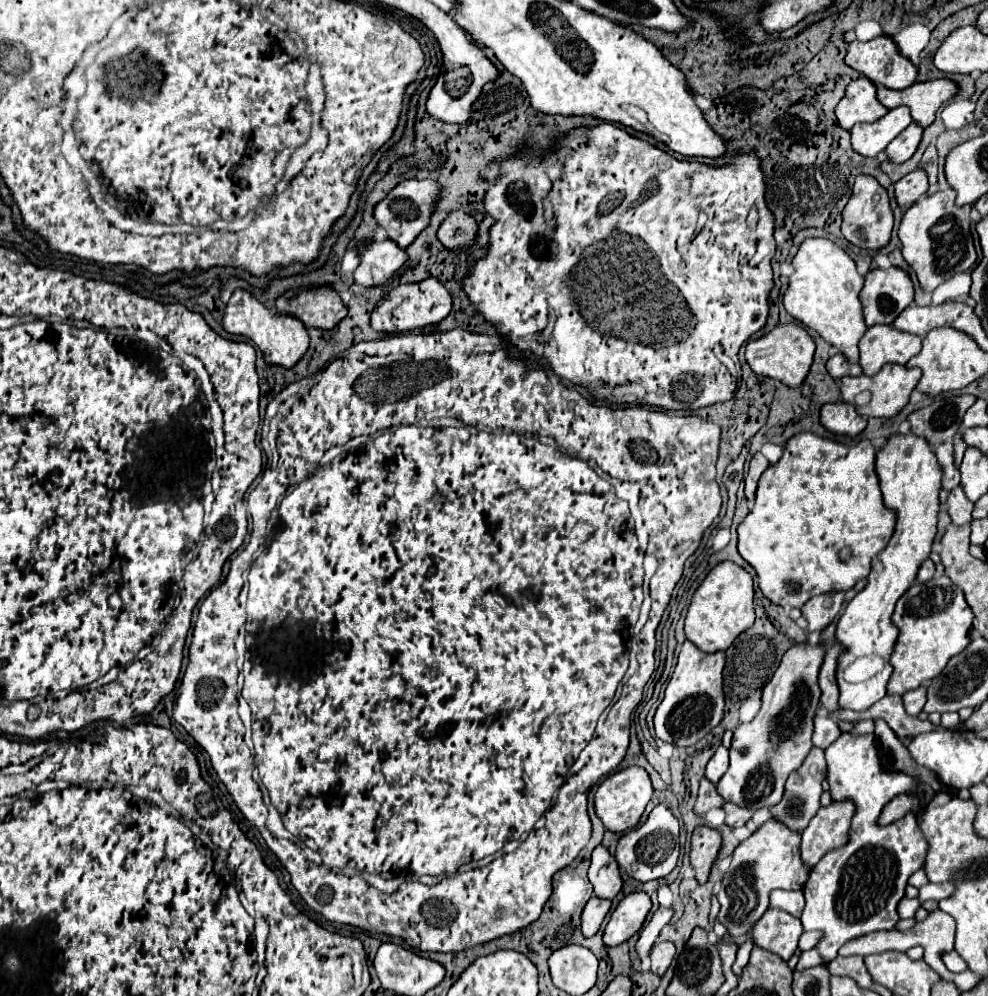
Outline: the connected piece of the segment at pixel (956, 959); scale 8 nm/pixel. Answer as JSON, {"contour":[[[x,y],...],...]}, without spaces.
{"contour":[[[954,951],[944,955],[944,965],[946,965],[950,971],[954,971],[954,973],[960,973],[960,971],[966,971],[966,969],[968,969],[966,963],[960,959],[960,955],[954,953]]]}

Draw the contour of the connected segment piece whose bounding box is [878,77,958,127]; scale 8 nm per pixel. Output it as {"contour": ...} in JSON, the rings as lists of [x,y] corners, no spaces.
{"contour":[[[934,79],[934,81],[916,81],[908,89],[888,89],[878,87],[878,101],[894,109],[898,105],[906,105],[912,111],[912,119],[922,127],[928,127],[934,121],[936,109],[958,95],[958,85],[952,79]]]}

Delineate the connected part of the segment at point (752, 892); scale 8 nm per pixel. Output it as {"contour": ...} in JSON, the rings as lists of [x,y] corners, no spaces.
{"contour":[[[768,819],[762,827],[758,827],[746,841],[742,841],[732,855],[732,865],[722,877],[718,901],[720,901],[720,913],[718,919],[726,925],[728,935],[732,937],[744,937],[752,931],[756,921],[762,917],[762,913],[768,909],[768,893],[772,889],[802,889],[804,883],[808,881],[808,869],[804,867],[800,859],[800,833],[792,831],[788,825],[784,825],[778,819]]]}

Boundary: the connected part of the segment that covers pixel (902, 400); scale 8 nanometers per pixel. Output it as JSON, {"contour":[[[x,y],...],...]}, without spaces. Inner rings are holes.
{"contour":[[[886,363],[880,373],[876,373],[874,377],[868,375],[860,375],[860,377],[842,377],[840,379],[840,393],[842,393],[842,401],[850,403],[856,407],[856,413],[860,413],[862,417],[894,417],[910,399],[912,389],[918,385],[920,381],[920,369],[912,367],[908,369],[906,365],[896,365],[896,363]],[[862,393],[868,393],[868,403],[860,405],[858,397]]]}

